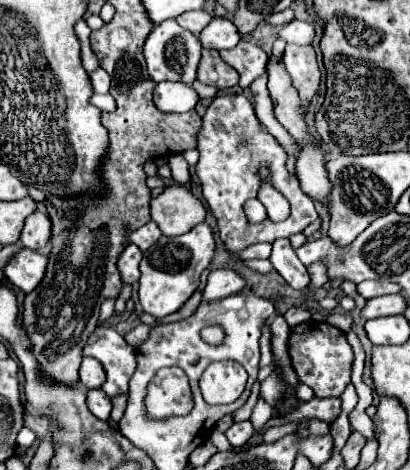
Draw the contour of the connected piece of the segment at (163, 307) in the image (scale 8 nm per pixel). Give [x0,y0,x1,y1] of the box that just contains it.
[139,223,215,319]

